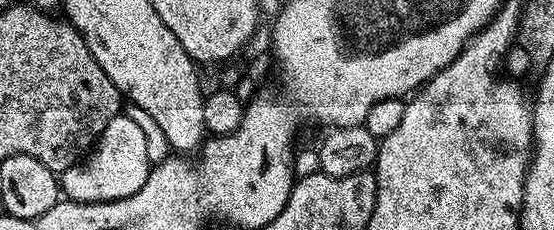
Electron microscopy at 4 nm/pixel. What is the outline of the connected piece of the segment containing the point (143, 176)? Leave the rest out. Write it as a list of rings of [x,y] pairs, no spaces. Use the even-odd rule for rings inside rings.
[[[125,112],[117,113],[109,124],[105,124],[105,132],[101,132],[93,149],[78,162],[74,162],[68,170],[61,174],[61,194],[64,199],[73,202],[112,202],[125,196],[133,196],[149,180],[149,172],[153,163],[149,160],[149,152],[145,149],[145,136],[141,127]]]

